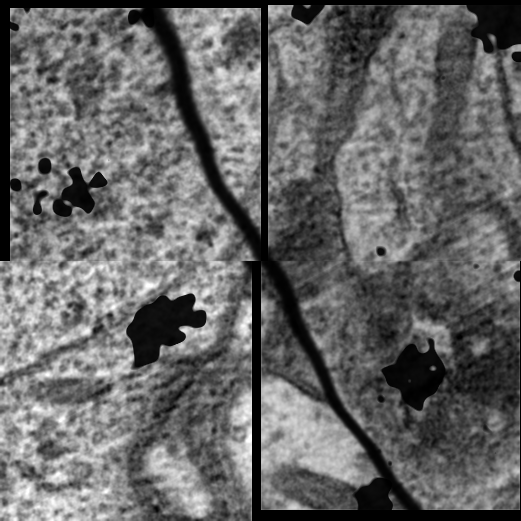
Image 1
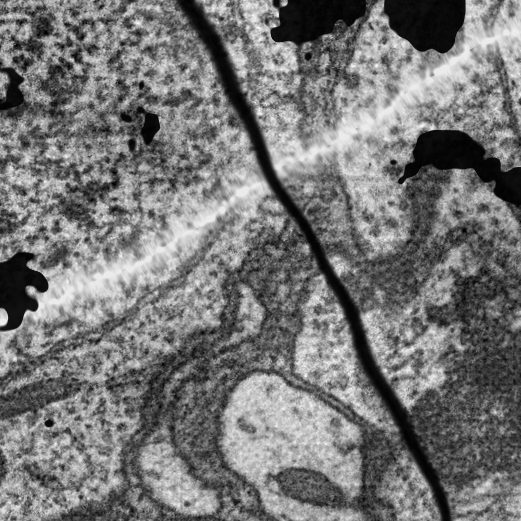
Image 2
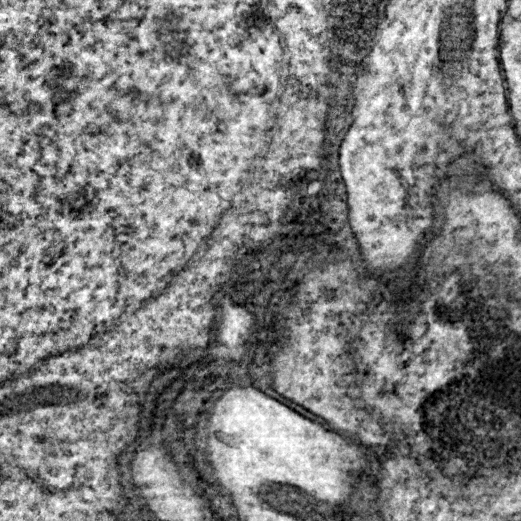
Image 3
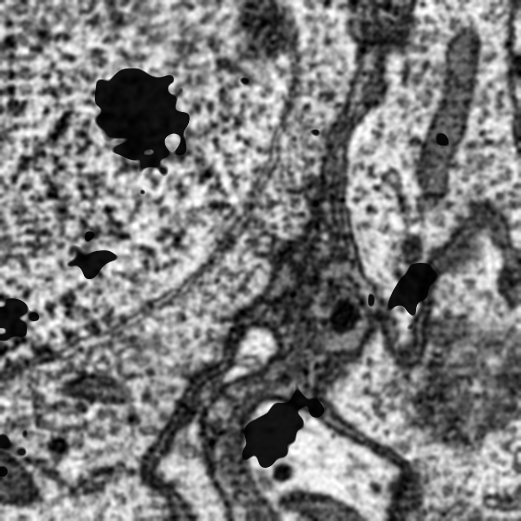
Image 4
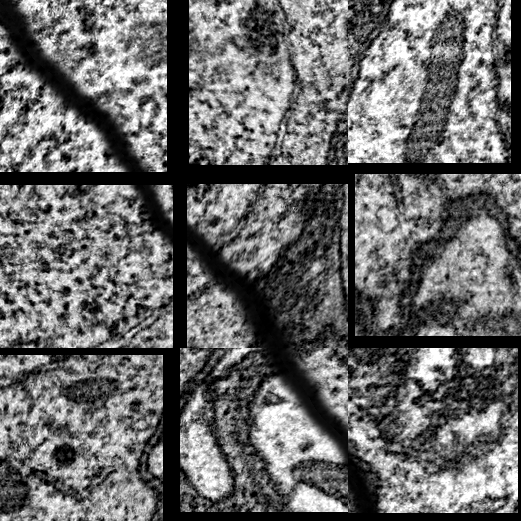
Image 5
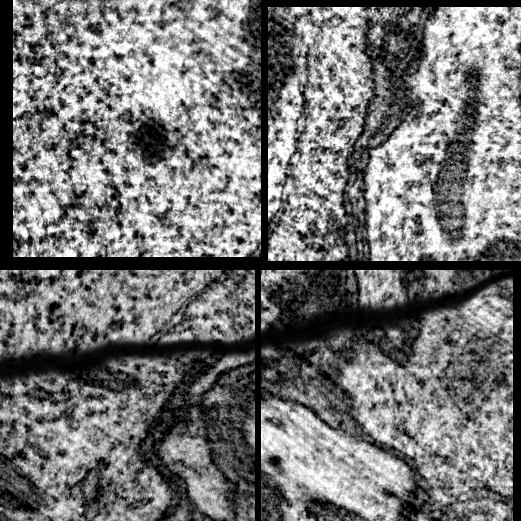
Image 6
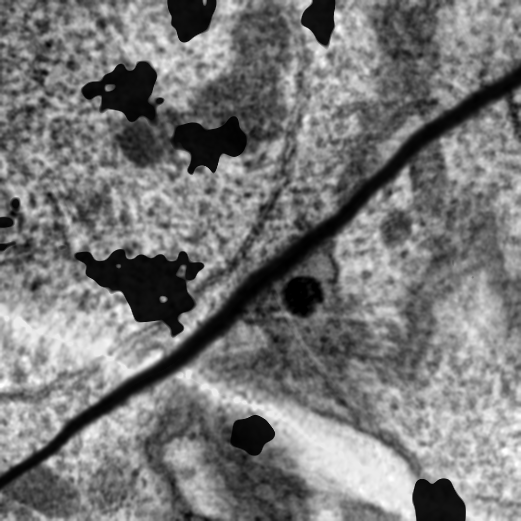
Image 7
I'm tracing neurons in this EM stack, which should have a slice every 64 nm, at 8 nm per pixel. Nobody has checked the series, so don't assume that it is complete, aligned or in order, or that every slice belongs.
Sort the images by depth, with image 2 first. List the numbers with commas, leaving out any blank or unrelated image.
2, 3, 1, 5, 4, 6, 7

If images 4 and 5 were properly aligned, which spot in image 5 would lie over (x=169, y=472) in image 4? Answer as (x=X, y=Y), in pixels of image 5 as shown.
(x=184, y=446)

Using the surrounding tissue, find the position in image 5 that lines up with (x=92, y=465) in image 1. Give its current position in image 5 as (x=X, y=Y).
(x=101, y=468)

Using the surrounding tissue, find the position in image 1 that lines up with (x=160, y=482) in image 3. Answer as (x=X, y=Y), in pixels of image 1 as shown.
(x=162, y=477)

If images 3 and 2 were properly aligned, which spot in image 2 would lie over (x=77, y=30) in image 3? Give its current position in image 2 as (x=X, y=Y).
(x=77, y=31)

